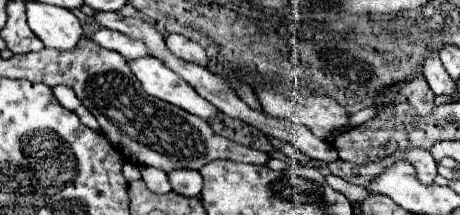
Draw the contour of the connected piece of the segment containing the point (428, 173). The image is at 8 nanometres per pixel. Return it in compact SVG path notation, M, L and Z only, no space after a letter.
M399 149L393 155L393 161L399 159L399 157L405 157L405 159L415 163L417 177L423 183L433 183L435 175L437 175L437 163L435 163L435 159L433 159L433 155L429 151L425 151L425 149Z

